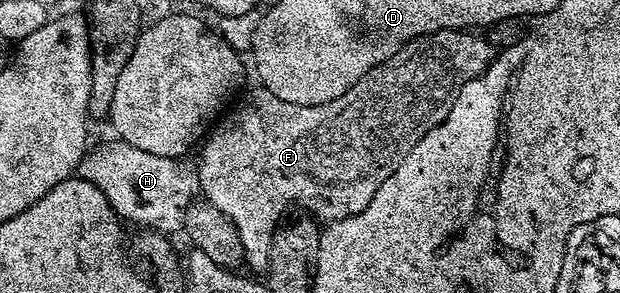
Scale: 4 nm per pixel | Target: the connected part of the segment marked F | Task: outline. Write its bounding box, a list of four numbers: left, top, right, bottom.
[195,28,497,270]

